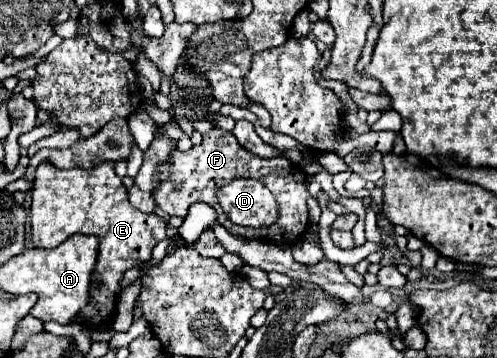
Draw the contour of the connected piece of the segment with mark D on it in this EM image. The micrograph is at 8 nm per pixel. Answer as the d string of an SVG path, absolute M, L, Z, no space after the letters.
M236 179L218 191L224 213L236 225L266 227L276 221L278 207L274 195L254 179Z

